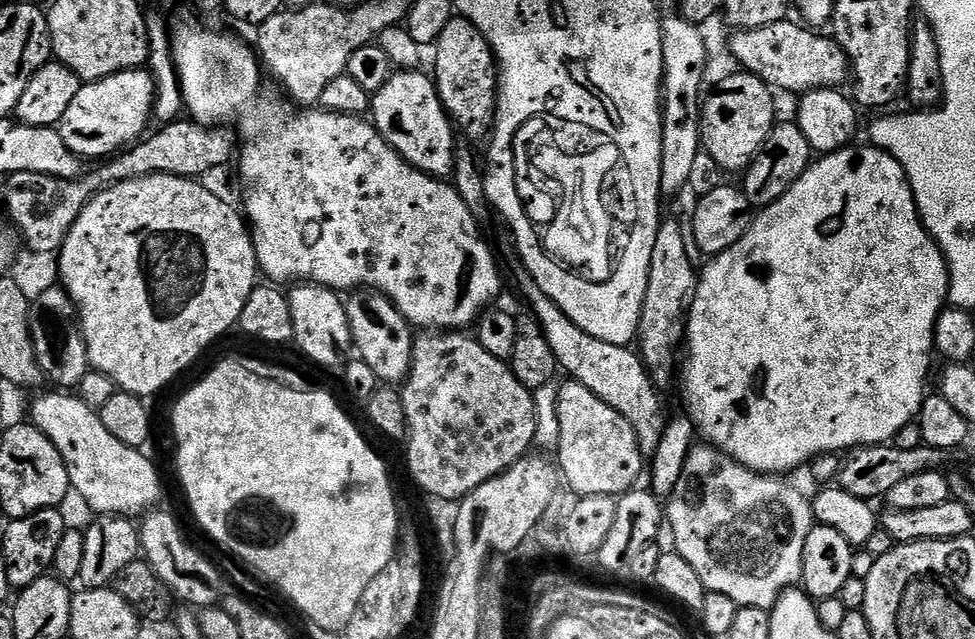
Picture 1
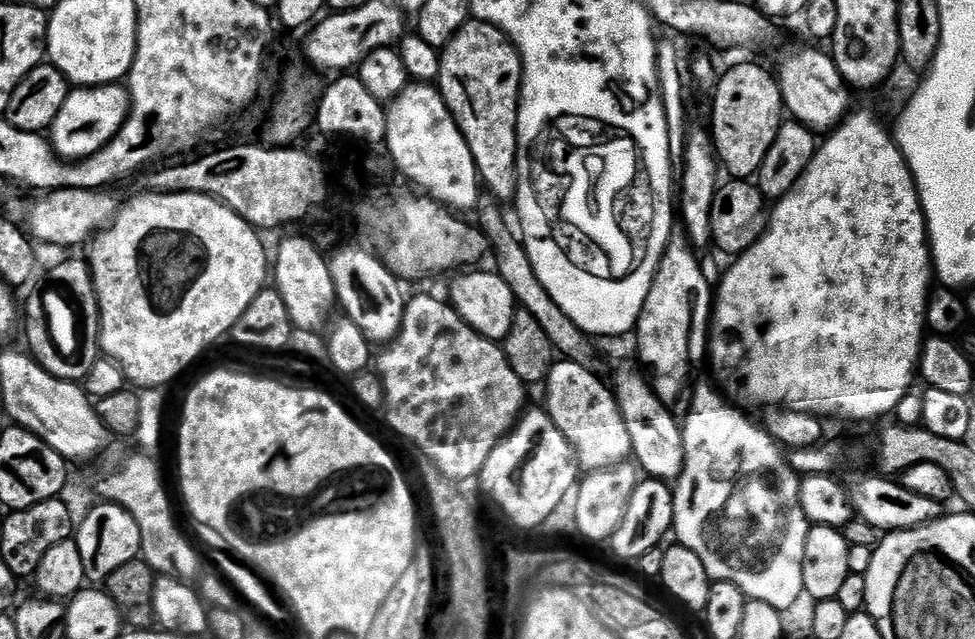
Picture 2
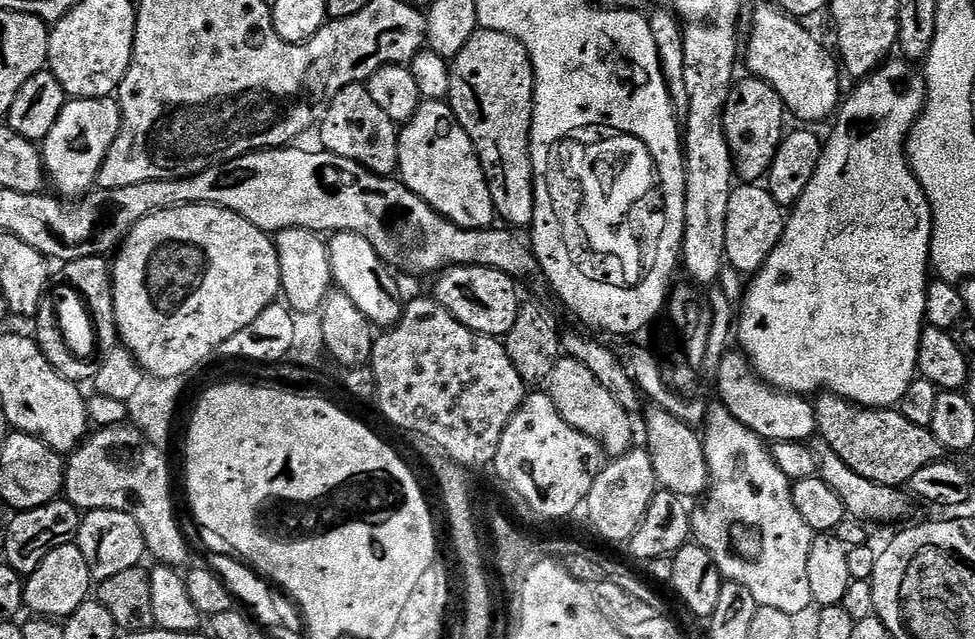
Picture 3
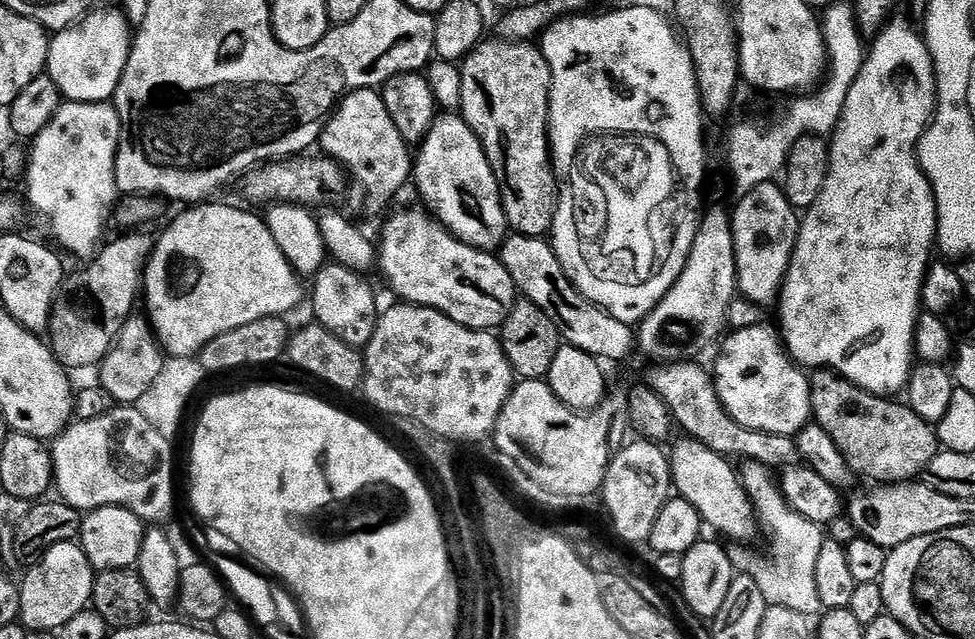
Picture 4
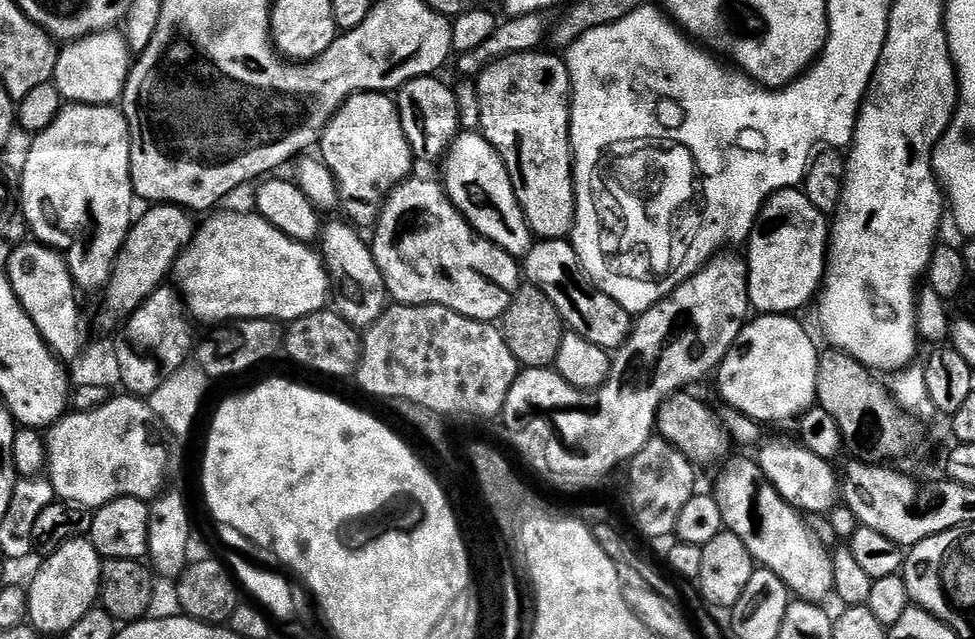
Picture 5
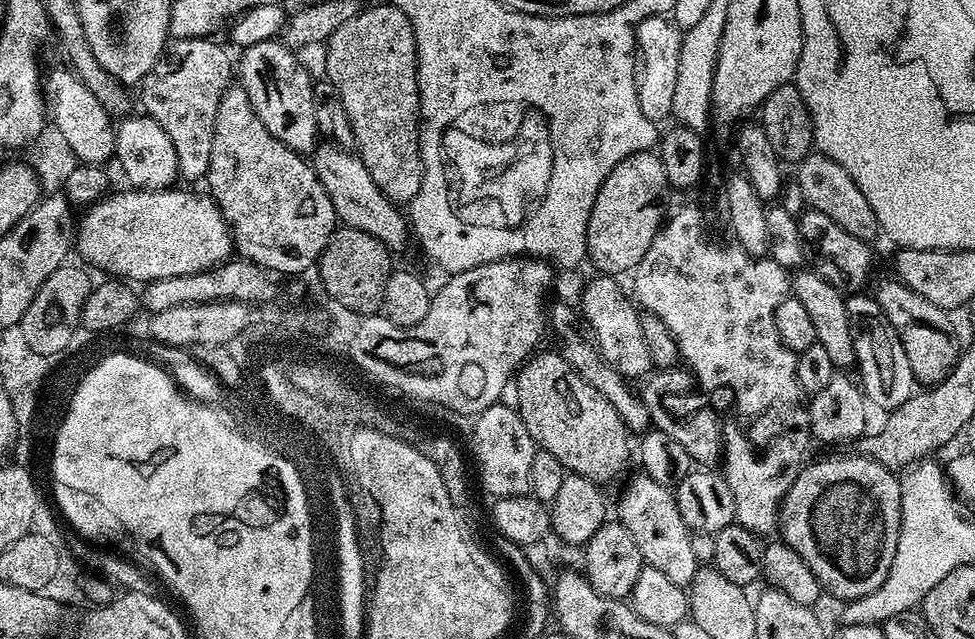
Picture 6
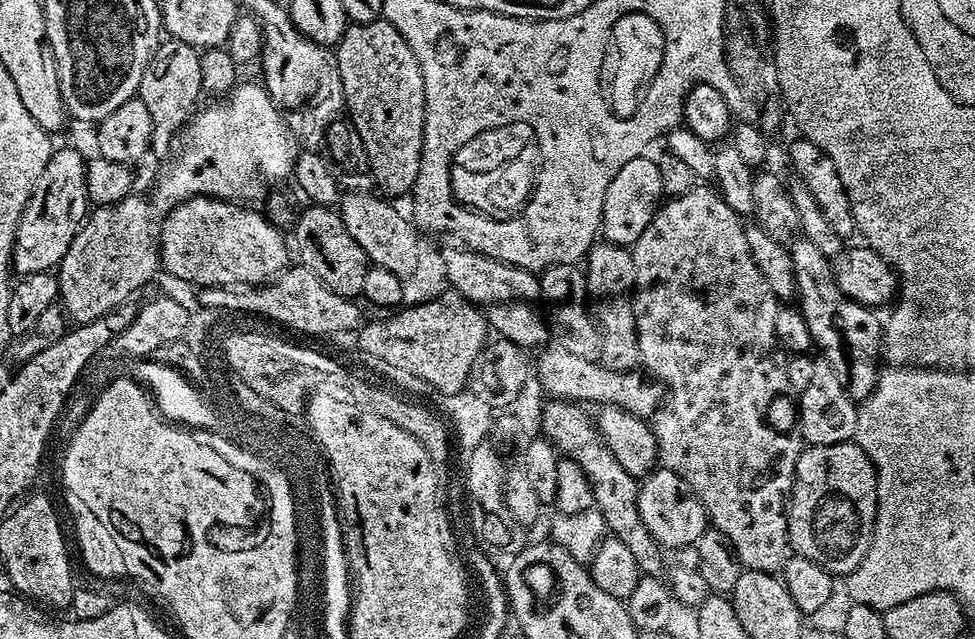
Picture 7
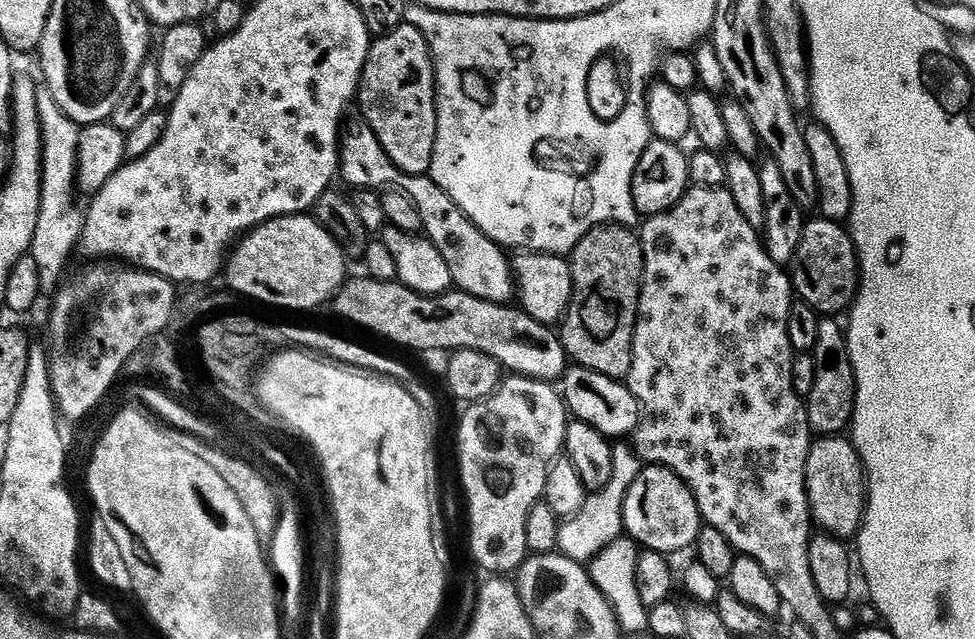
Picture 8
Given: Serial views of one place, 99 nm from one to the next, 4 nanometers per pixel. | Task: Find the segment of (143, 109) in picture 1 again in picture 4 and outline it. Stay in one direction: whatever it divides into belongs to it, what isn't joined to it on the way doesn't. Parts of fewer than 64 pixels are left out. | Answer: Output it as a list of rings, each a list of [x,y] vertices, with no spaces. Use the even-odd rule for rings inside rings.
[[[61,103],[46,130],[34,138],[36,145],[26,164],[27,203],[36,212],[44,208],[41,217],[47,212],[56,216],[56,224],[50,230],[52,234],[60,232],[57,243],[81,256],[84,262],[93,259],[104,228],[104,215],[109,215],[118,196],[116,152],[120,149],[121,131],[122,117],[111,103]]]

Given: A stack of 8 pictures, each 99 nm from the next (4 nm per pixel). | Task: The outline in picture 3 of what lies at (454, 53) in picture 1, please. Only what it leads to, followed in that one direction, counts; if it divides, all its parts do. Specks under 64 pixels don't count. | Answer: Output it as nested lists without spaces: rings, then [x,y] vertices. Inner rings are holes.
[[[480,28],[450,60],[450,90],[446,101],[474,146],[476,157],[480,160],[484,171],[486,186],[490,190],[490,198],[496,207],[497,217],[505,225],[516,230],[527,229],[534,218],[530,130],[534,110],[536,71],[533,65],[528,68],[530,64],[530,54],[521,40],[505,32]]]

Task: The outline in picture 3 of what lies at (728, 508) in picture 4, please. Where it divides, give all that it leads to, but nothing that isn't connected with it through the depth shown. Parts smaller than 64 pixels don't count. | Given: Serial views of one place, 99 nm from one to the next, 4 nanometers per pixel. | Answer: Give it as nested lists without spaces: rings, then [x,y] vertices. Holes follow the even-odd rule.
[[[654,408],[651,411],[646,420],[646,447],[654,462],[657,483],[681,498],[703,495],[709,489],[710,472],[701,435],[664,409]]]

